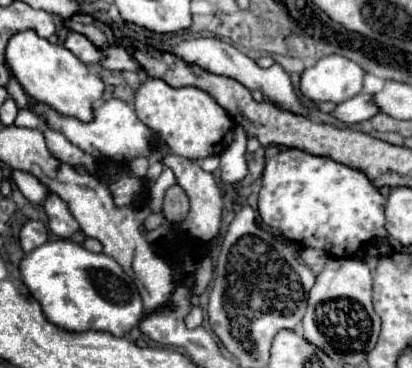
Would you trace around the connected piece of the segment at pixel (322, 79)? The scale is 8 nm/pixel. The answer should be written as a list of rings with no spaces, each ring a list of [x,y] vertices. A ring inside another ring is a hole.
[[[338,54],[320,58],[300,76],[300,92],[312,102],[344,102],[362,88],[364,70]]]

